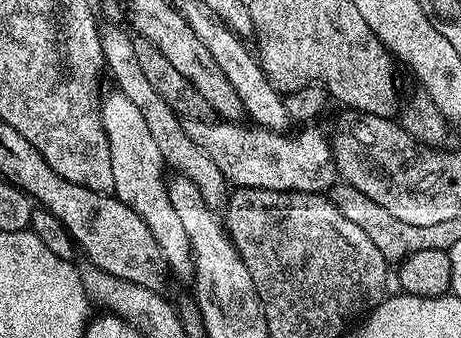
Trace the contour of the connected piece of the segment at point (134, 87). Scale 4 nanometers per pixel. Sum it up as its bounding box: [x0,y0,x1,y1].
[100,25,227,210]

